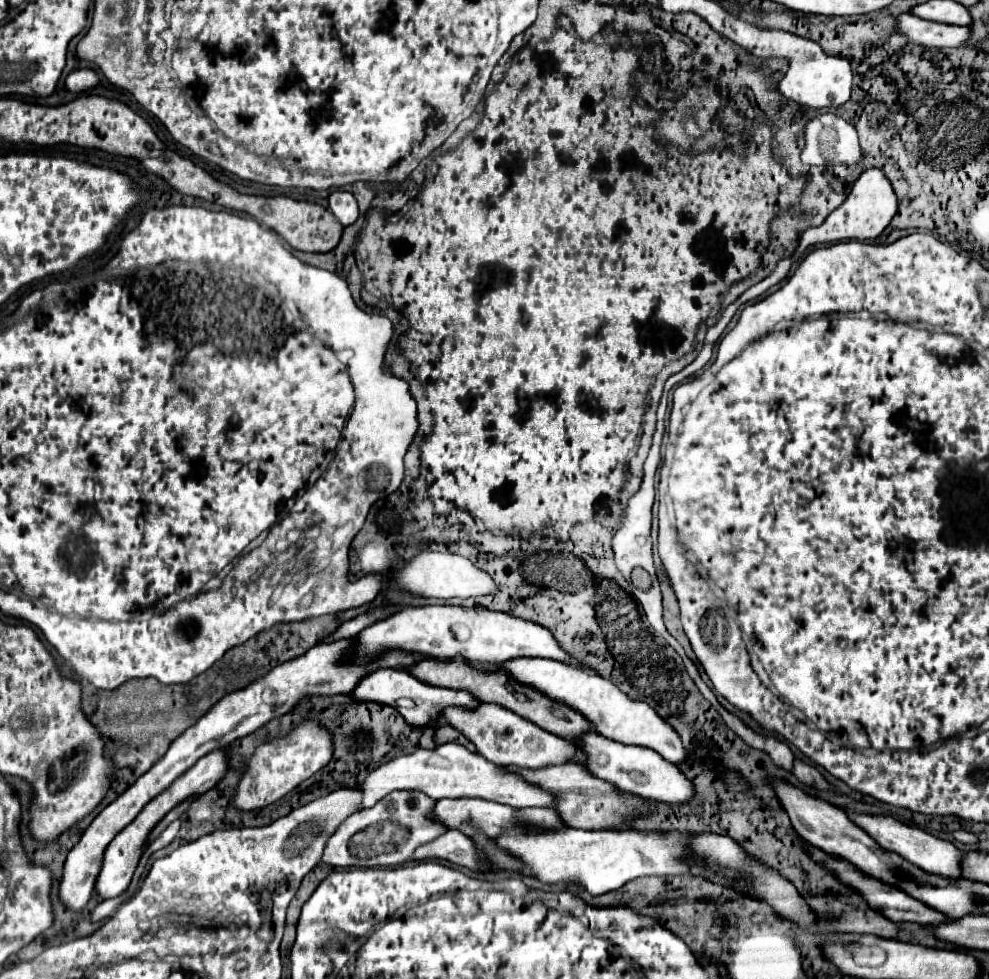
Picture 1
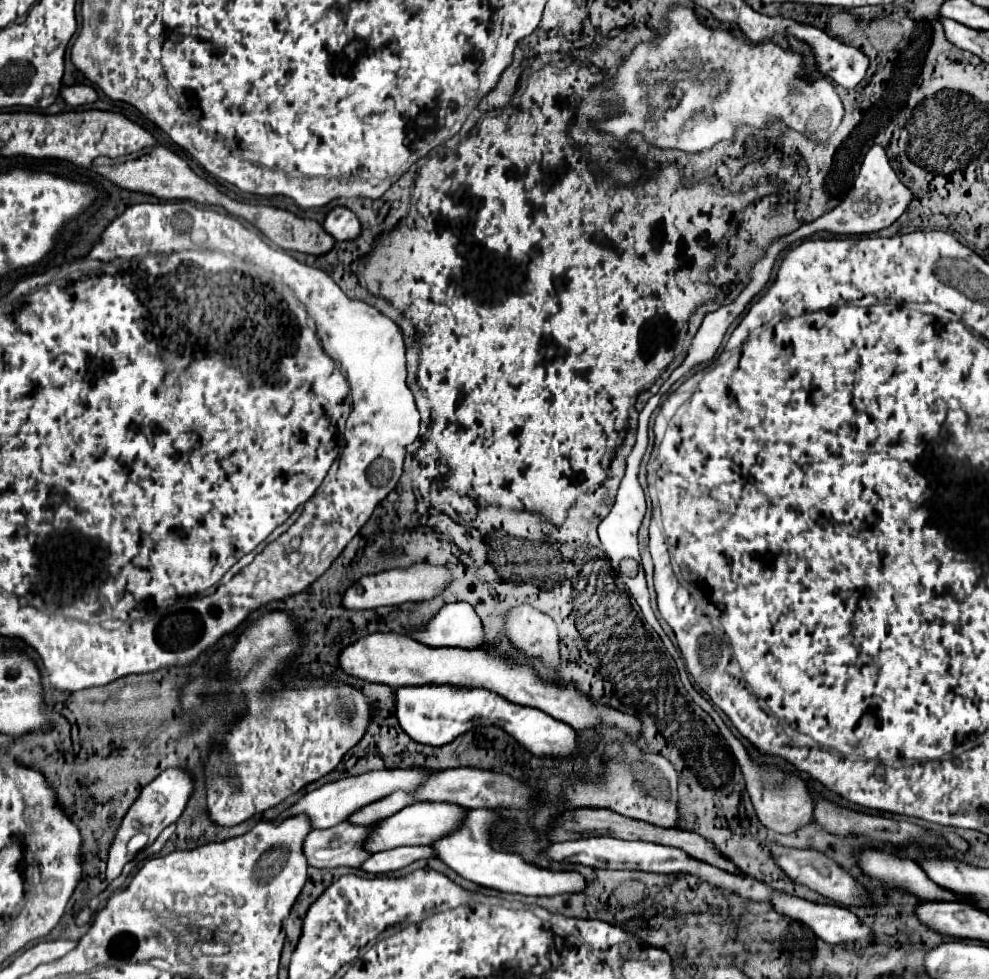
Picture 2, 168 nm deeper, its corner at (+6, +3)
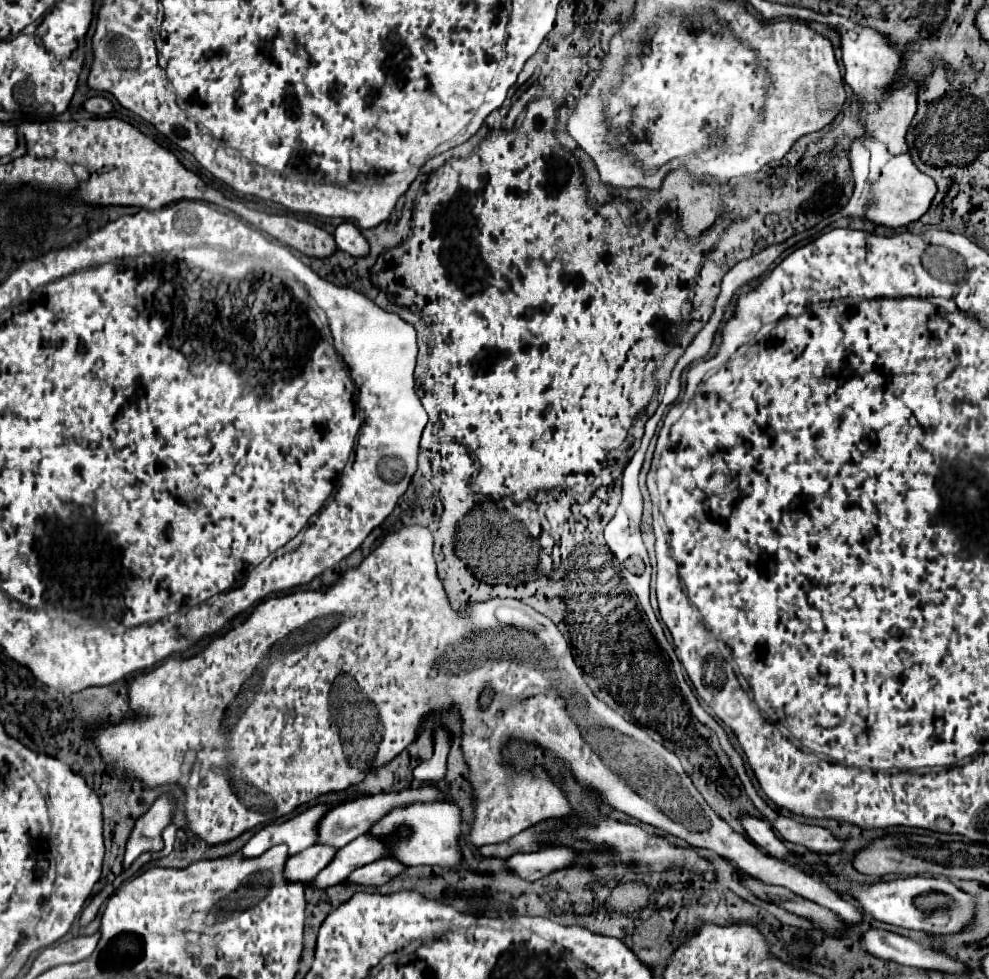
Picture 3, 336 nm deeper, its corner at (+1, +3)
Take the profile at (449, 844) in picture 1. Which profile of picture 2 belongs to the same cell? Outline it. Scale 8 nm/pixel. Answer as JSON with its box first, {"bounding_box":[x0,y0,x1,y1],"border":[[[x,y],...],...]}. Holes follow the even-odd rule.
{"bounding_box":[362,847,434,875],"border":[[[396,847],[390,851],[382,851],[378,855],[370,855],[364,861],[362,871],[372,875],[384,875],[390,871],[398,871],[418,859],[428,859],[428,857],[434,857],[434,851],[430,847]]]}

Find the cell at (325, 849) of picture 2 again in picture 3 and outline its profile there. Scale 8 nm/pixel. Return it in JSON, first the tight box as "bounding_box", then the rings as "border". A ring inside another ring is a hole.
{"bounding_box":[285,843,335,883],"border":[[[315,843],[301,851],[299,855],[289,857],[285,865],[285,877],[289,881],[303,881],[309,883],[315,879],[315,875],[325,869],[331,859],[335,857],[335,847],[323,847],[323,843]]]}

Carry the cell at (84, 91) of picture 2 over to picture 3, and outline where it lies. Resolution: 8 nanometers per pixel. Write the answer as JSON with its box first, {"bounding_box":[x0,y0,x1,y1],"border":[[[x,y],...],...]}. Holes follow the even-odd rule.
{"bounding_box":[83,95,111,115],"border":[[[97,95],[97,97],[91,97],[91,99],[87,99],[85,103],[83,103],[83,107],[91,113],[91,115],[107,115],[109,111],[111,111],[111,101],[109,99],[105,99],[105,97],[101,97],[101,95]]]}

